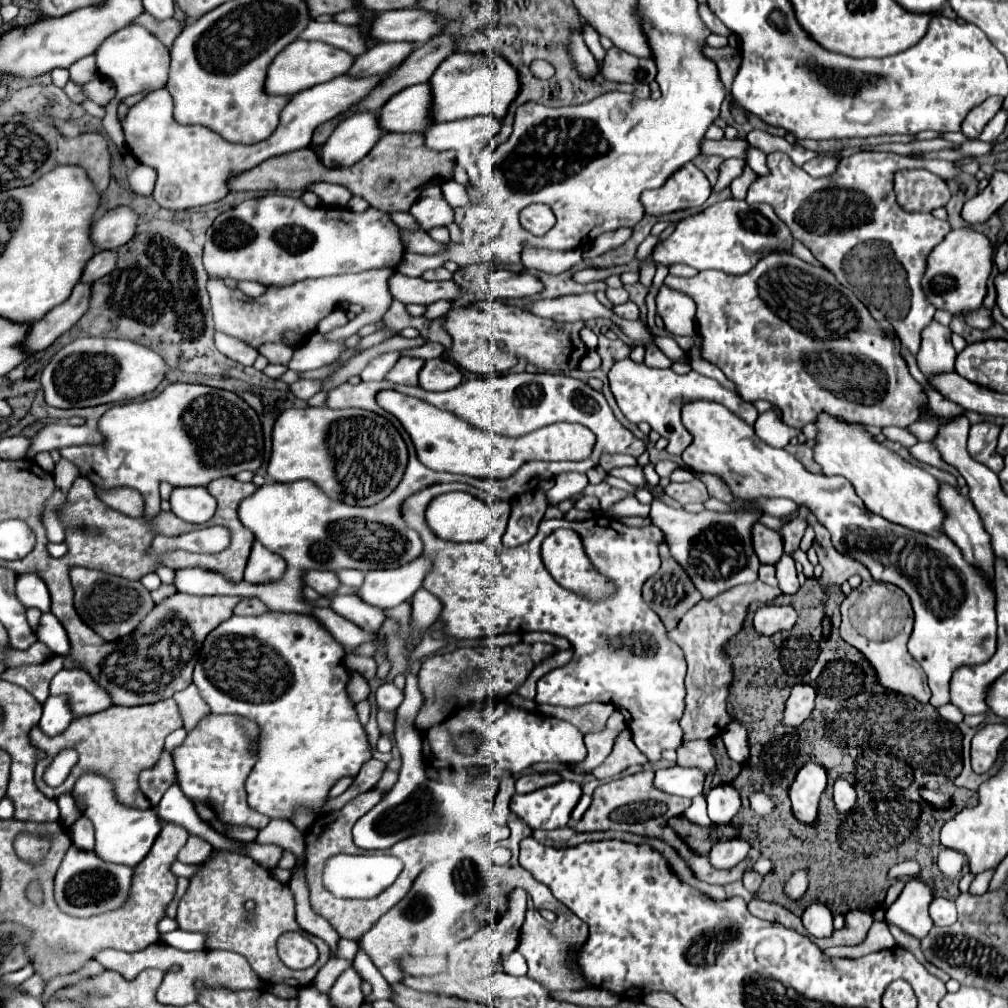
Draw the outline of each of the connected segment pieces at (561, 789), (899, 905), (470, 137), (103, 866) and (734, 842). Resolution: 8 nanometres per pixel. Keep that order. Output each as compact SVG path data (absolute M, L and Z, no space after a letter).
M561 780L529 794L515 794L511 800L511 812L533 830L563 828L569 824L571 812L581 794L583 792L577 782Z
M913 878L905 884L899 898L885 910L885 920L915 938L925 938L933 926L929 916L929 904L933 898L931 886Z
M471 116L451 122L437 122L425 132L425 144L433 150L459 150L481 142L493 140L503 126L501 118L495 116Z
M71 844L55 876L55 900L59 908L71 916L85 918L85 916L109 912L127 902L129 888L131 888L131 876L133 876L133 868L123 866L123 864L105 862L95 852L85 852L77 848L75 844Z
M743 838L719 840L709 852L709 860L715 868L733 868L747 856L749 848L749 842L745 842Z

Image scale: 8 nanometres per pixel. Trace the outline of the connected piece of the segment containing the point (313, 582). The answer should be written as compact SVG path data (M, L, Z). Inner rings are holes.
M313 570L305 574L305 584L311 586L313 590L317 590L321 596L331 596L339 586L339 578L335 572L321 572L321 570Z

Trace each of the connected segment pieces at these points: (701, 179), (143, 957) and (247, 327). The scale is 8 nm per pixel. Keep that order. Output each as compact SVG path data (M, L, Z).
M685 164L677 176L671 176L665 182L665 188L643 192L641 202L647 214L665 216L679 210L691 210L705 204L711 194L711 184L707 176L695 166Z
M157 942L157 944L151 944L149 948L145 948L141 952L121 952L121 950L113 950L113 948L97 952L95 960L91 960L77 972L54 977L46 985L43 993L43 1002L47 1002L53 992L62 987L77 983L79 978L101 974L105 970L101 964L105 968L117 970L119 974L123 974L129 980L133 980L145 968L157 968L157 970L161 970L163 972L163 982L161 982L161 986L157 990L157 1002L159 1004L169 1004L169 1006L187 1006L187 1004L197 1002L199 992L195 988L195 980L201 980L203 984L207 984L207 988L227 988L227 990L255 990L255 988L263 988L265 986L265 984L261 984L261 978L257 982L257 974L253 972L253 968L249 966L249 962L241 954L227 952L227 950L183 952L183 950L177 950L177 948L167 946L163 942Z
M377 268L361 274L349 274L349 276L329 276L329 278L311 278L301 280L297 284L285 286L285 288L267 288L267 292L255 300L239 300L237 290L229 290L223 280L209 280L211 312L215 318L215 330L225 332L229 336L245 340L249 346L257 348L265 342L283 342L283 332L293 330L301 334L303 338L309 336L309 332L315 330L317 322L323 320L327 314L333 312L333 308L339 302L359 302L365 309L352 320L339 328L325 334L329 341L345 340L356 334L364 325L377 322L387 312L391 298L387 290L387 280L395 274L395 268Z

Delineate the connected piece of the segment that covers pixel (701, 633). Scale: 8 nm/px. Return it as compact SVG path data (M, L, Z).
M757 580L753 584L741 584L737 588L729 588L727 592L711 598L701 600L697 606L693 606L679 622L675 630L669 632L669 638L681 646L687 660L687 698L685 698L685 712L681 718L681 728L685 732L685 740L681 748L677 750L677 764L679 766L695 766L703 768L705 774L715 766L713 758L713 742L701 740L701 738L713 738L719 736L729 722L733 722L733 716L727 712L727 696L729 696L729 684L731 684L731 666L729 660L723 656L723 646L741 630L747 608L753 600L759 602L771 602L781 594L779 588L767 586L765 582Z

